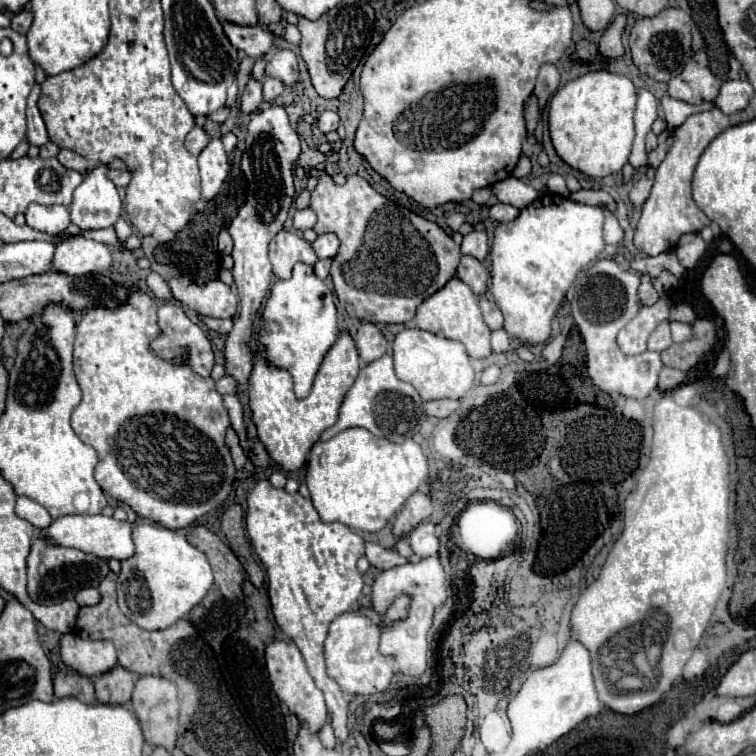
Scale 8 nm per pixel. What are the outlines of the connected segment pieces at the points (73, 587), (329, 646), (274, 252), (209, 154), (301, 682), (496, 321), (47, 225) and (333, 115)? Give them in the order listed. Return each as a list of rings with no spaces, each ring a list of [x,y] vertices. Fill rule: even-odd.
[[[41,536],[33,538],[31,554],[27,558],[27,576],[29,576],[27,592],[29,598],[37,604],[49,606],[49,604],[59,604],[63,600],[73,600],[79,590],[89,586],[97,588],[107,574],[109,574],[109,564],[105,558],[97,558],[95,554],[87,554],[77,548],[49,544]]]
[[[355,610],[341,614],[329,626],[329,634],[323,646],[327,674],[341,686],[345,694],[377,694],[387,690],[393,678],[393,670],[395,670],[393,658],[379,654],[381,630],[385,630],[385,626],[377,626],[377,628],[371,626],[371,622],[367,622],[367,618]]]
[[[281,230],[269,244],[269,260],[273,264],[273,274],[277,278],[289,278],[291,268],[297,262],[315,264],[317,256],[309,242],[305,242],[301,236]]]
[[[213,138],[205,150],[199,154],[199,172],[201,172],[201,194],[203,200],[211,200],[221,184],[225,182],[231,165],[227,160],[227,154],[223,150],[221,138]]]
[[[273,640],[267,650],[267,670],[269,670],[269,680],[273,684],[273,690],[277,698],[287,707],[290,713],[295,714],[301,722],[309,726],[309,730],[315,734],[321,730],[321,726],[327,722],[327,708],[323,702],[323,692],[313,684],[313,678],[307,672],[307,666],[303,662],[303,656],[299,648],[293,642],[283,642],[283,640]]]
[[[481,300],[481,310],[483,310],[483,318],[487,322],[487,326],[491,330],[497,330],[497,328],[503,328],[503,314],[501,310],[495,306],[495,302],[489,302],[489,300]]]
[[[31,204],[25,218],[27,218],[27,226],[39,232],[47,232],[47,234],[59,234],[67,230],[67,226],[71,224],[69,208],[65,206]]]
[[[325,110],[325,112],[319,114],[319,118],[317,118],[317,126],[319,126],[319,130],[321,130],[323,134],[337,130],[337,126],[339,126],[339,114],[337,114],[337,112],[331,112],[331,110]]]

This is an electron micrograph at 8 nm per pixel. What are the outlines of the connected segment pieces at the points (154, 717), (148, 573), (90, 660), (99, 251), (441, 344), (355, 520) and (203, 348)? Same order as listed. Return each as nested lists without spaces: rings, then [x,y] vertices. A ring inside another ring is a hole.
[[[139,676],[133,690],[133,710],[137,714],[137,720],[143,730],[145,742],[153,746],[163,746],[167,750],[175,748],[177,740],[177,728],[179,728],[179,702],[177,702],[177,688],[173,682],[157,676]]]
[[[137,524],[133,538],[135,538],[137,552],[133,558],[121,562],[121,574],[117,580],[119,608],[131,622],[135,622],[143,630],[169,628],[177,620],[185,618],[191,612],[191,608],[197,606],[207,594],[207,590],[213,586],[211,566],[207,562],[207,556],[195,546],[191,546],[181,530],[169,530],[159,524]]]
[[[65,634],[61,638],[61,660],[67,668],[95,678],[117,666],[117,652],[109,640],[83,640]]]
[[[77,236],[55,248],[53,270],[67,276],[105,272],[111,266],[111,250],[107,244]]]
[[[405,328],[393,340],[393,360],[397,378],[415,386],[419,396],[427,400],[437,398],[461,398],[473,386],[473,366],[465,346],[457,340],[449,340],[441,334],[433,334],[421,328]]]
[[[347,428],[311,448],[305,480],[323,522],[341,522],[353,530],[377,532],[427,482],[427,474],[427,458],[415,440],[395,444],[373,436],[365,428]]]
[[[177,304],[159,306],[159,326],[163,334],[153,342],[153,348],[163,354],[163,358],[179,360],[181,350],[189,350],[191,368],[207,378],[215,364],[215,354],[205,332],[189,320],[185,310]]]

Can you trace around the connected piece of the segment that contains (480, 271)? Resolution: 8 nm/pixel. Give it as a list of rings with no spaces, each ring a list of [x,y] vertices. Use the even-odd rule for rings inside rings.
[[[463,256],[461,262],[459,262],[459,266],[457,266],[457,276],[473,290],[475,296],[485,294],[489,272],[485,270],[485,266],[477,258]]]

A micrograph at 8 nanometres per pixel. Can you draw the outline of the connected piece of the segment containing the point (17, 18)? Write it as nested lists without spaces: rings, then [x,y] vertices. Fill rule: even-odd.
[[[23,8],[21,12],[17,12],[17,14],[11,18],[11,28],[13,28],[13,30],[19,30],[19,34],[27,34],[31,22],[33,22],[31,10],[29,10],[29,8]]]

